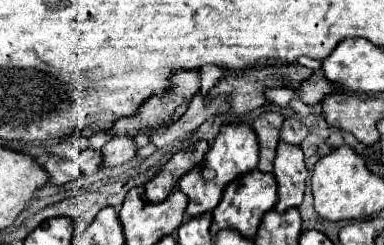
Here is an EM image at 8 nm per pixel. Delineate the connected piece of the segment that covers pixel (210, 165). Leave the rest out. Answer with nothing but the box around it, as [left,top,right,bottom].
[179,123,259,217]

